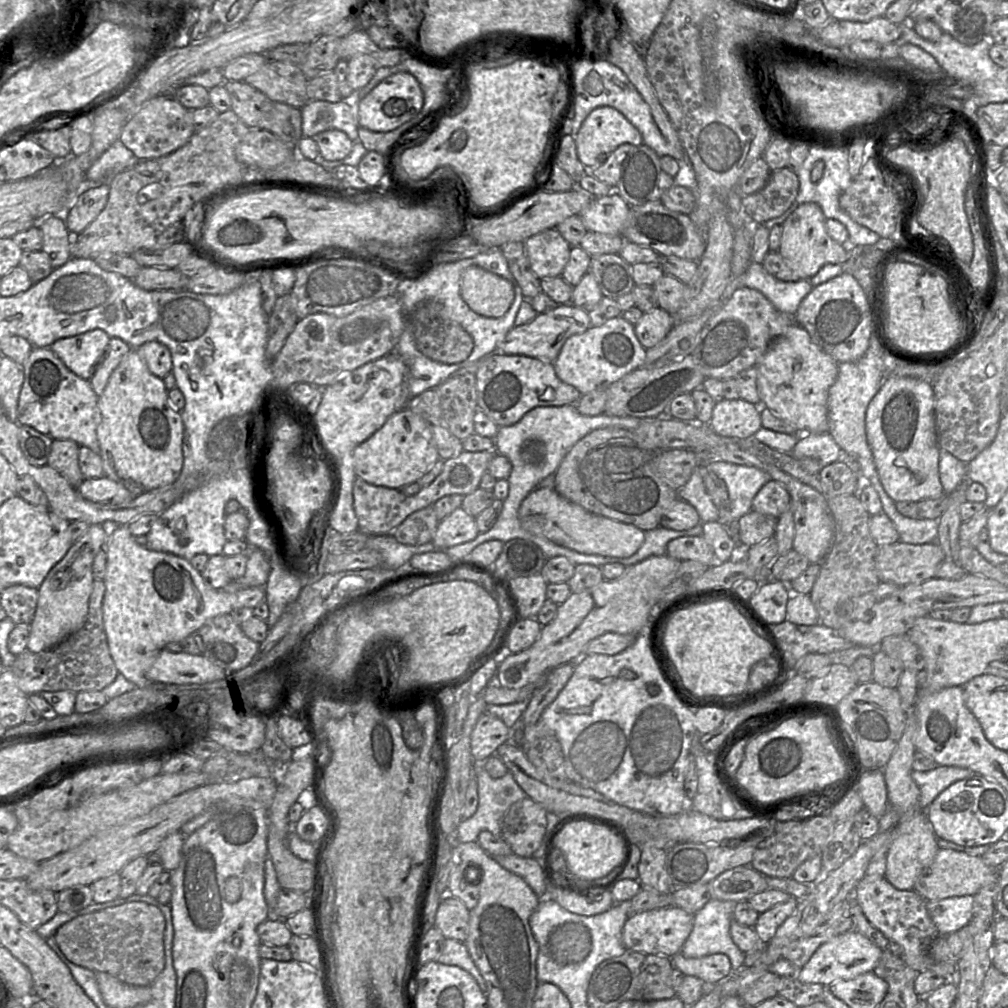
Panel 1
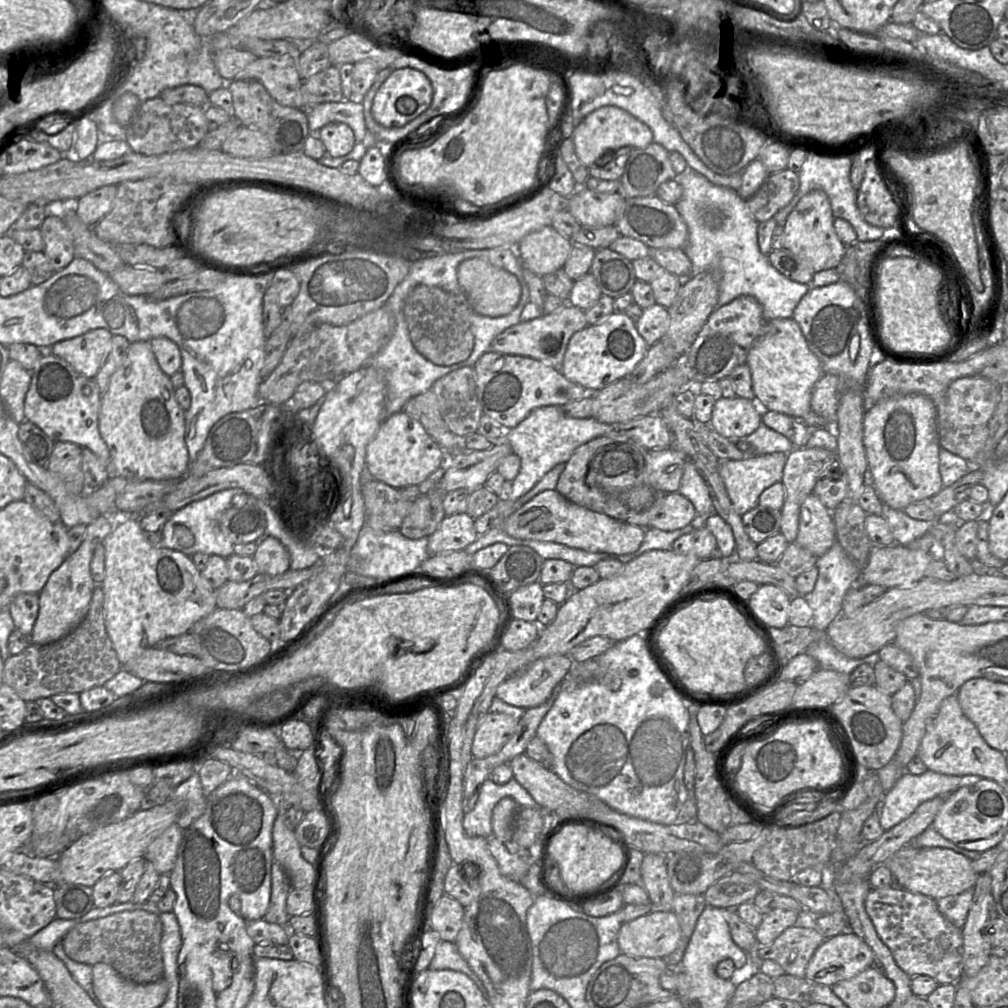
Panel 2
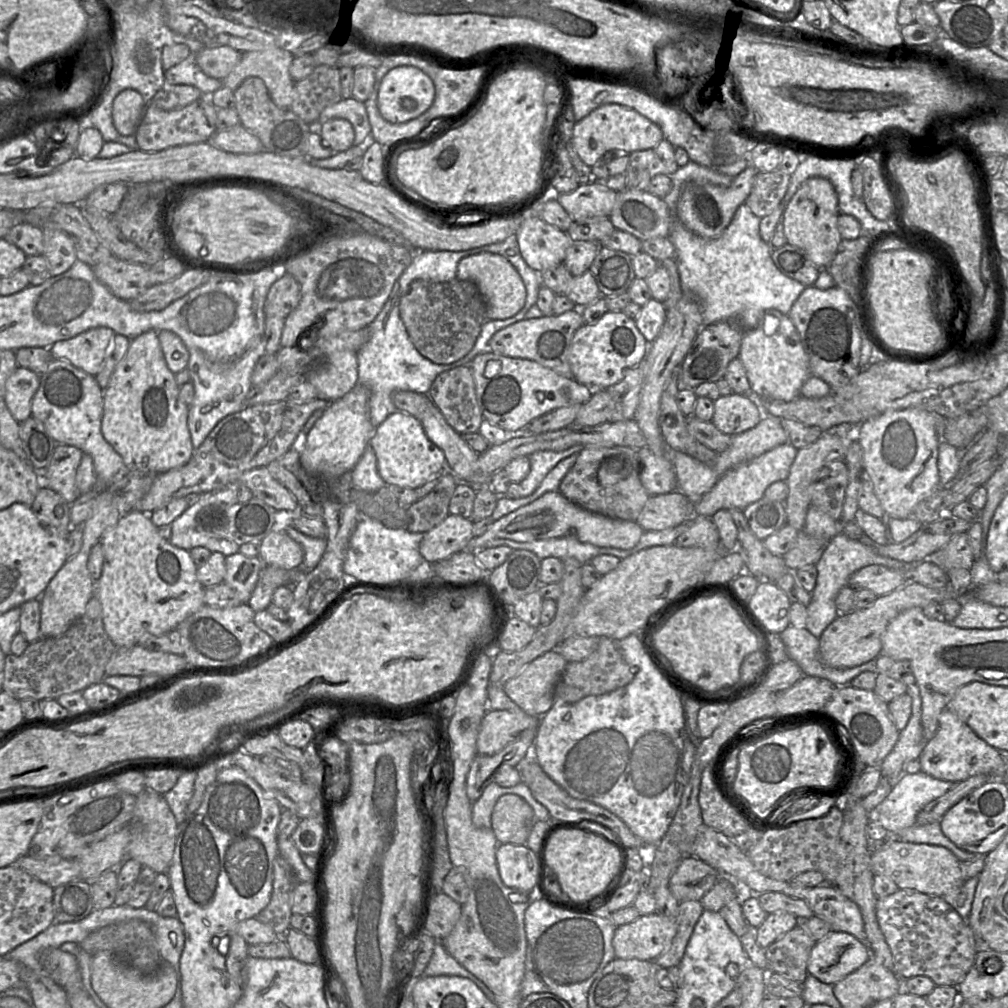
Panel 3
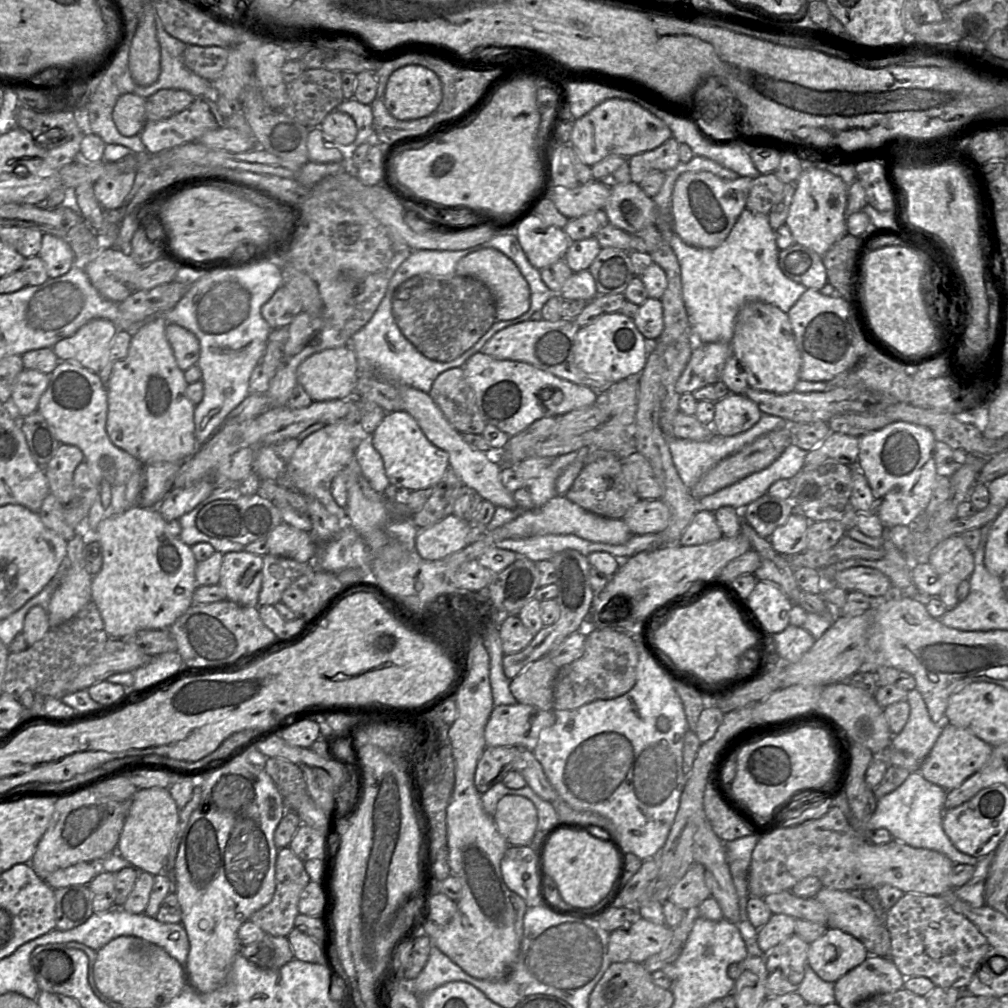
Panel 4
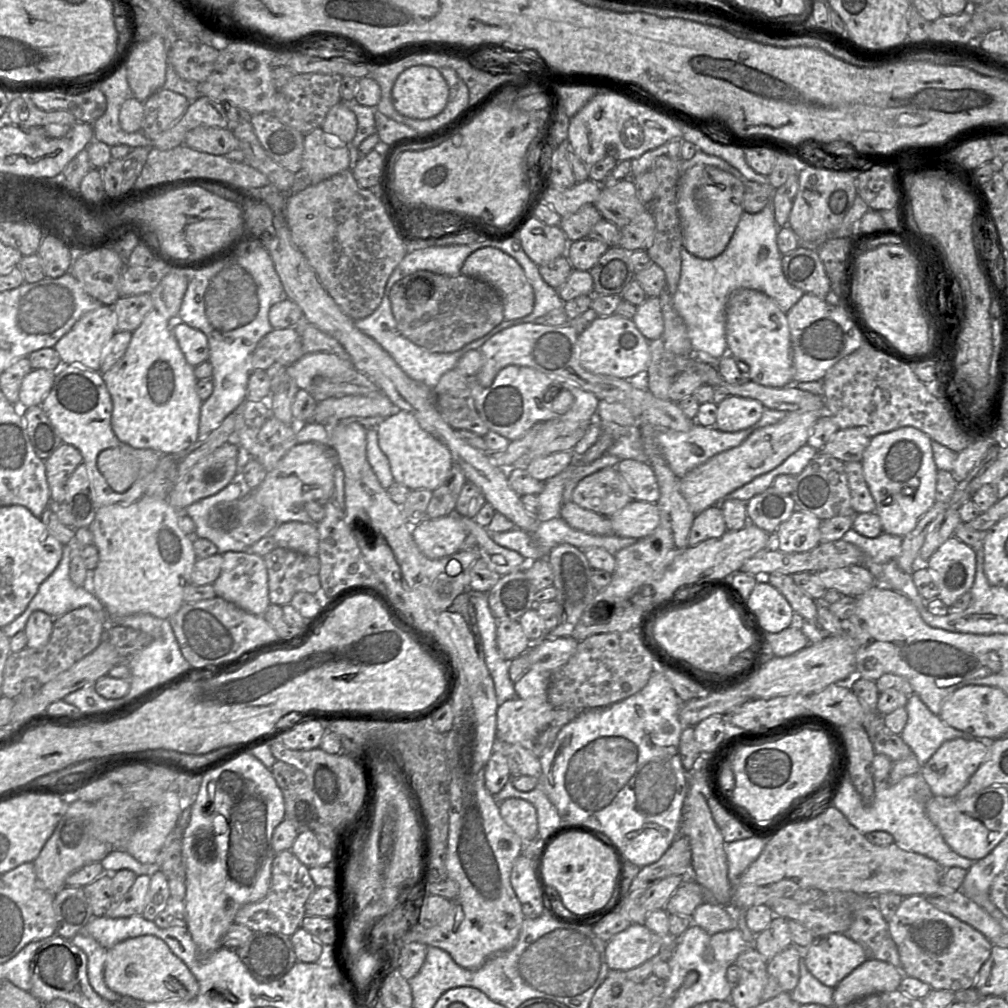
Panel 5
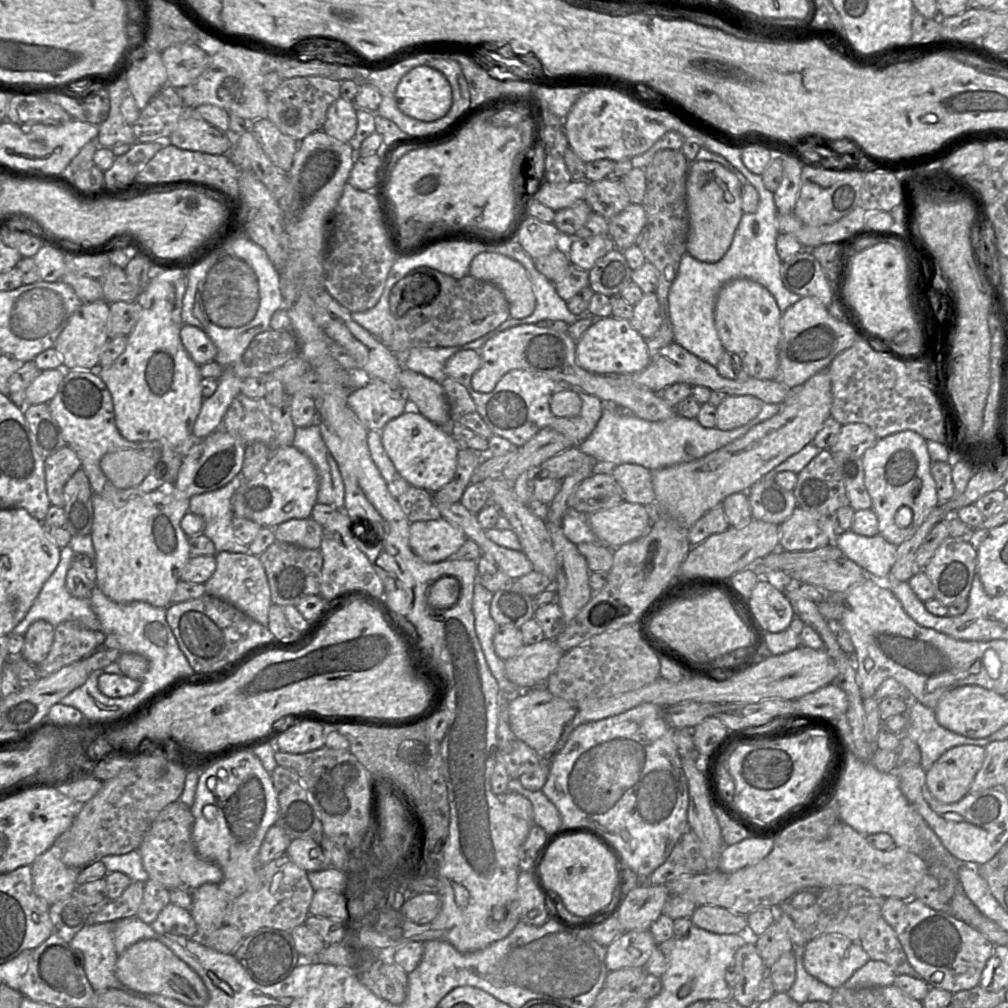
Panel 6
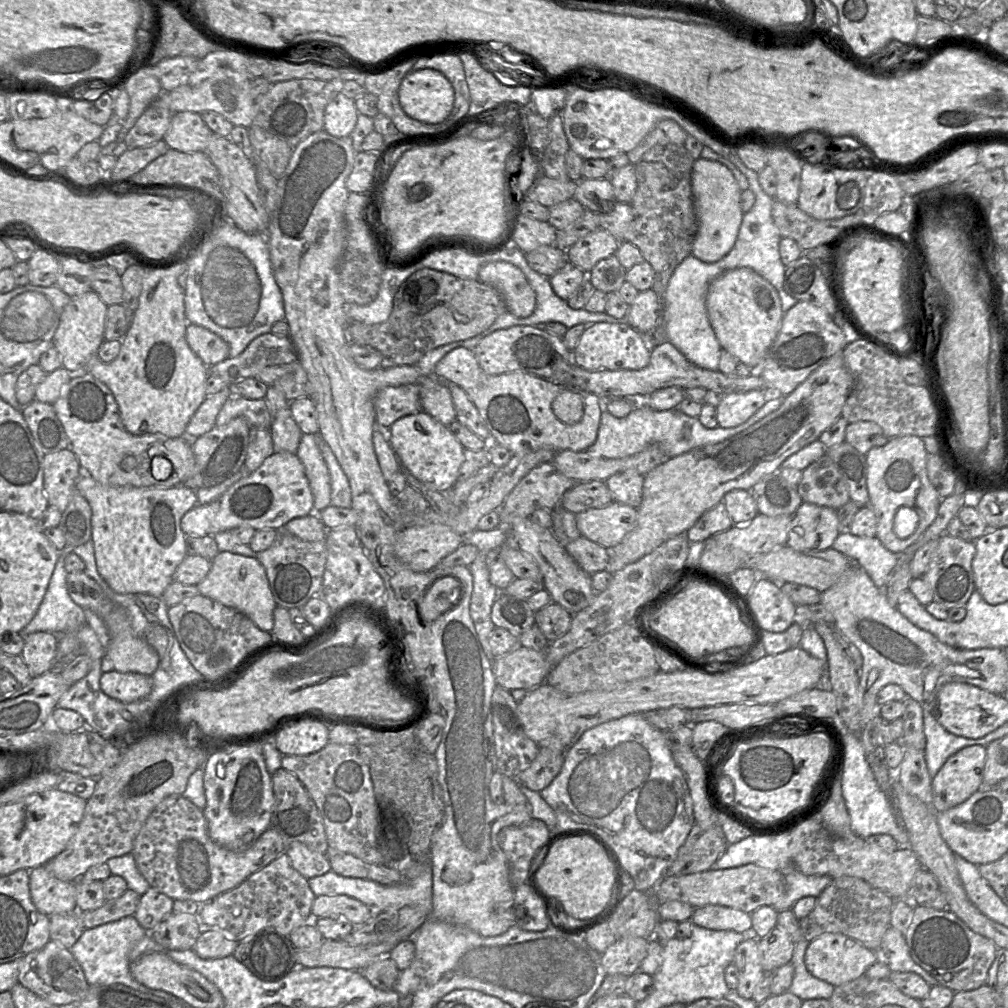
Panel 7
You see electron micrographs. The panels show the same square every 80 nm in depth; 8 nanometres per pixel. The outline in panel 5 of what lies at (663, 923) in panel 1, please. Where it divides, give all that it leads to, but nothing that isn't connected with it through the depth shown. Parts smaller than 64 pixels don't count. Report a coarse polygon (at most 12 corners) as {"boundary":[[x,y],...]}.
{"boundary":[[631,924],[606,943],[607,964],[638,967],[664,940],[644,924]]}

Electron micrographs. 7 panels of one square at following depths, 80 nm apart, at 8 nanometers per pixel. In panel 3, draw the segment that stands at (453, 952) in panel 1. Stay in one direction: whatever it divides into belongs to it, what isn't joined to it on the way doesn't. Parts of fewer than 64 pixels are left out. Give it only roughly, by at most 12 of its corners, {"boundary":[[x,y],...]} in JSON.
{"boundary":[[437,941],[421,977],[453,975],[474,982],[488,999],[493,992]]}

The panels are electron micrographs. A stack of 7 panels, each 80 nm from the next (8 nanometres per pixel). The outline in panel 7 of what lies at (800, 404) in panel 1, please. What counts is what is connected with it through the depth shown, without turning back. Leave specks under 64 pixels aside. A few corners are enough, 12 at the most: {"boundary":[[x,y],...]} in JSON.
{"boundary":[[754,270],[712,281],[706,310],[720,346],[758,370],[784,314]]}

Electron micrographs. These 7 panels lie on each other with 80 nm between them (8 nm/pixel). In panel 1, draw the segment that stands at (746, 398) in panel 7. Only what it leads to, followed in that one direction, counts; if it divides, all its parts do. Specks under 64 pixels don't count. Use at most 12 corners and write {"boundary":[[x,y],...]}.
{"boundary":[[741,398],[715,403],[709,426],[734,440],[762,428],[759,406]]}

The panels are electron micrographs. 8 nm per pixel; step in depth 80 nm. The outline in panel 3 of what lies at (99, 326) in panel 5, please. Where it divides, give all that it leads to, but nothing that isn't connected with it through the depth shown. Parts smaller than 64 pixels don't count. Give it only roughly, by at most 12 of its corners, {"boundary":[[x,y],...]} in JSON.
{"boundary":[[91,328],[57,341],[49,349],[95,376],[115,333]]}

